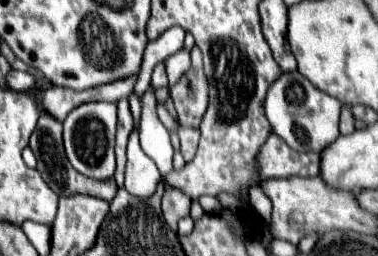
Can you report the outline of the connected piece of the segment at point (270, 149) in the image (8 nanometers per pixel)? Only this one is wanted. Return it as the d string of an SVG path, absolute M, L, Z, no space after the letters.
M271 134L255 156L255 166L259 170L259 184L269 178L289 178L301 176L311 178L321 172L321 154L319 152L295 152Z

